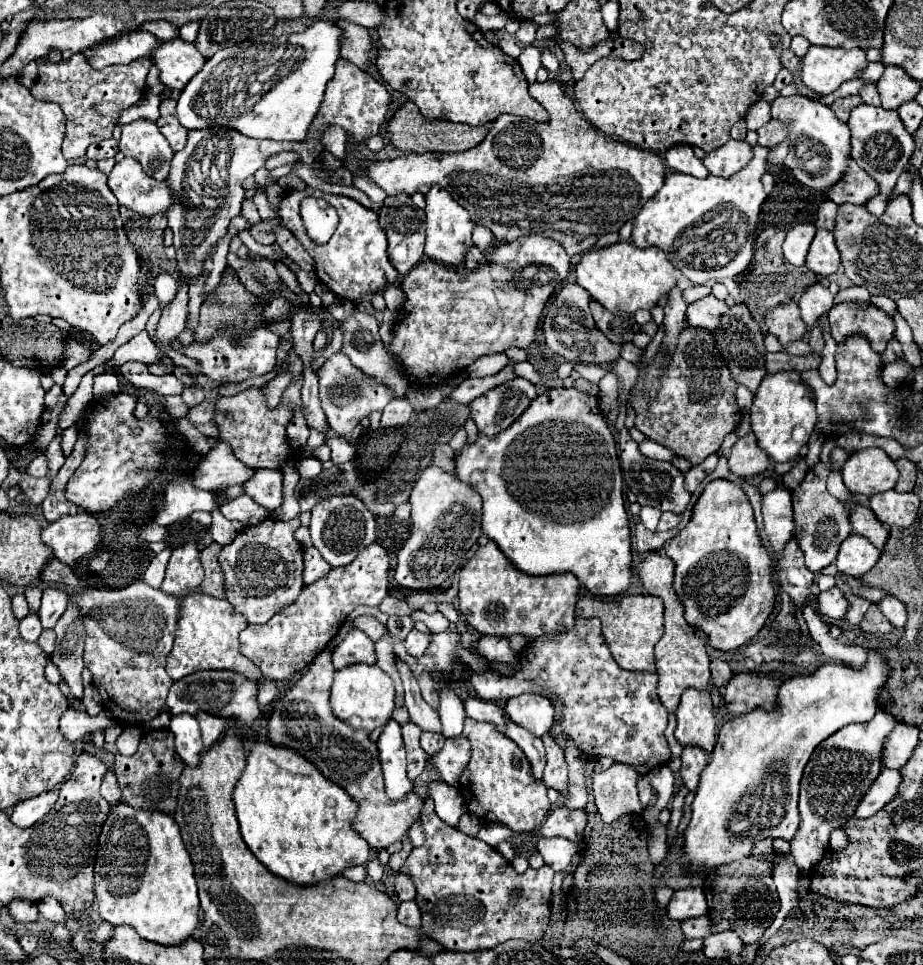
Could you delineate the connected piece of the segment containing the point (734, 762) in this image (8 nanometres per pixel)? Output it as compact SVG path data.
M874 648L866 650L868 658L862 668L852 668L848 664L828 662L822 664L814 674L792 676L782 682L778 690L778 704L774 710L754 710L728 720L720 732L718 742L710 754L708 766L702 770L696 798L692 802L692 820L684 832L684 874L692 880L702 882L712 870L722 864L730 864L752 856L752 846L768 836L790 840L798 828L798 784L802 770L810 760L814 748L852 722L868 722L878 710L878 694L882 692L886 678L892 668L888 660Z

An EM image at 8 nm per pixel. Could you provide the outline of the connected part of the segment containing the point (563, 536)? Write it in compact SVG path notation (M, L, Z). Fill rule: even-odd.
M550 388L542 394L538 394L526 412L506 430L502 430L496 436L486 436L478 434L476 442L466 442L460 452L456 452L454 458L454 474L460 482L466 482L474 486L474 490L482 496L482 534L486 534L490 540L498 544L498 548L504 552L504 556L522 572L530 576L544 576L552 572L572 572L592 594L596 596L612 596L626 592L630 582L632 582L632 554L630 554L630 528L628 528L628 518L626 518L626 508L624 508L624 498L622 498L622 472L620 472L620 462L618 462L618 452L616 452L616 440L614 434L610 432L610 426L600 410L600 400L596 396L590 396L586 392L580 392L576 388ZM476 472L482 474L480 486L476 486Z

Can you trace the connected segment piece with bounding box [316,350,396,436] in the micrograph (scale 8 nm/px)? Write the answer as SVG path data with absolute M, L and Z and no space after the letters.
M342 350L324 362L316 370L316 376L320 380L320 400L322 400L326 418L330 422L330 430L338 436L346 436L358 426L362 418L366 418L374 410L384 410L384 406L396 398L390 386L386 386L384 382L378 382L374 376L364 374L360 368L356 368L350 362L350 358Z

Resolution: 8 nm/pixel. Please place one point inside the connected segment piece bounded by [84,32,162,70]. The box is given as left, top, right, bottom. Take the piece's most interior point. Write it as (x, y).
(140, 44)

